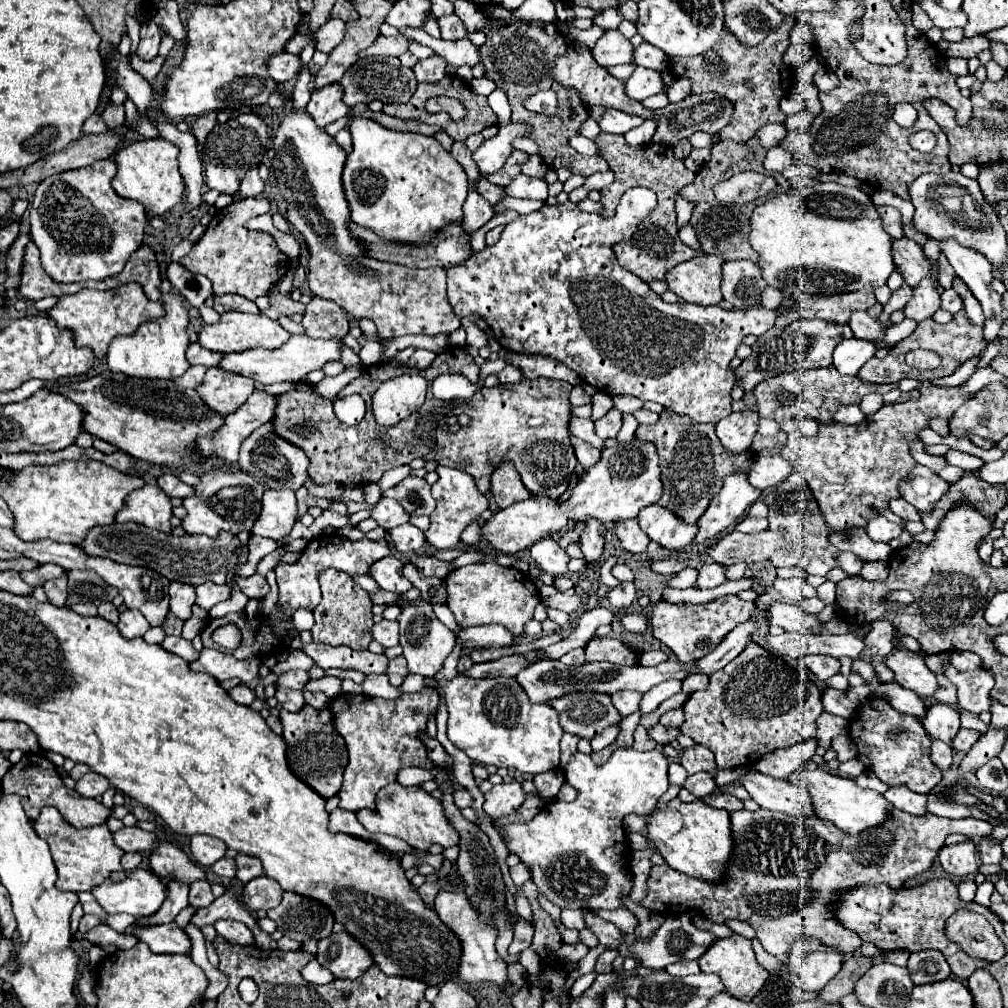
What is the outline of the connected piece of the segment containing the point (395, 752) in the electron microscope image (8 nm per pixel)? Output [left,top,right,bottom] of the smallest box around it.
[327,691,439,813]

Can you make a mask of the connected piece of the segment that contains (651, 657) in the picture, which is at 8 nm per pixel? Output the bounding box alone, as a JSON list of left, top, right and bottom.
[639,651,667,667]

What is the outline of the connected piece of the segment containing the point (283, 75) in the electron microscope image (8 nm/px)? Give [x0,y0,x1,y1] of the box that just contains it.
[269,53,303,83]

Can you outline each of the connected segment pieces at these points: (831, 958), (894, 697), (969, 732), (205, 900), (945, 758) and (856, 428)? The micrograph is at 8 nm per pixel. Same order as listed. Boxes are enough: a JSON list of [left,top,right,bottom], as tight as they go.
[[789,937,843,991],[873,681,927,719],[953,729,979,753],[189,881,213,909],[931,741,953,771],[783,367,1003,533]]

